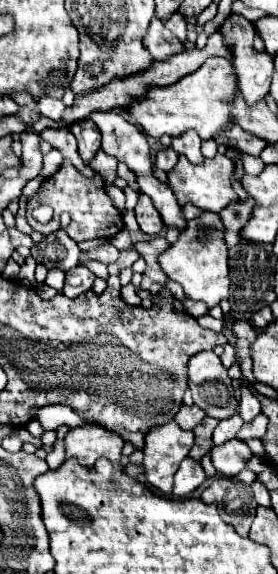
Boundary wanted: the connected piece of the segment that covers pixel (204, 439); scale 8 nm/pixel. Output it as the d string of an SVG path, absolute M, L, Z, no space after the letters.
M205 416L205 420L193 430L195 432L195 444L189 452L189 458L195 458L195 460L201 460L213 446L213 440L211 440L211 434L213 434L213 428L219 424L219 420L211 418L211 416Z

